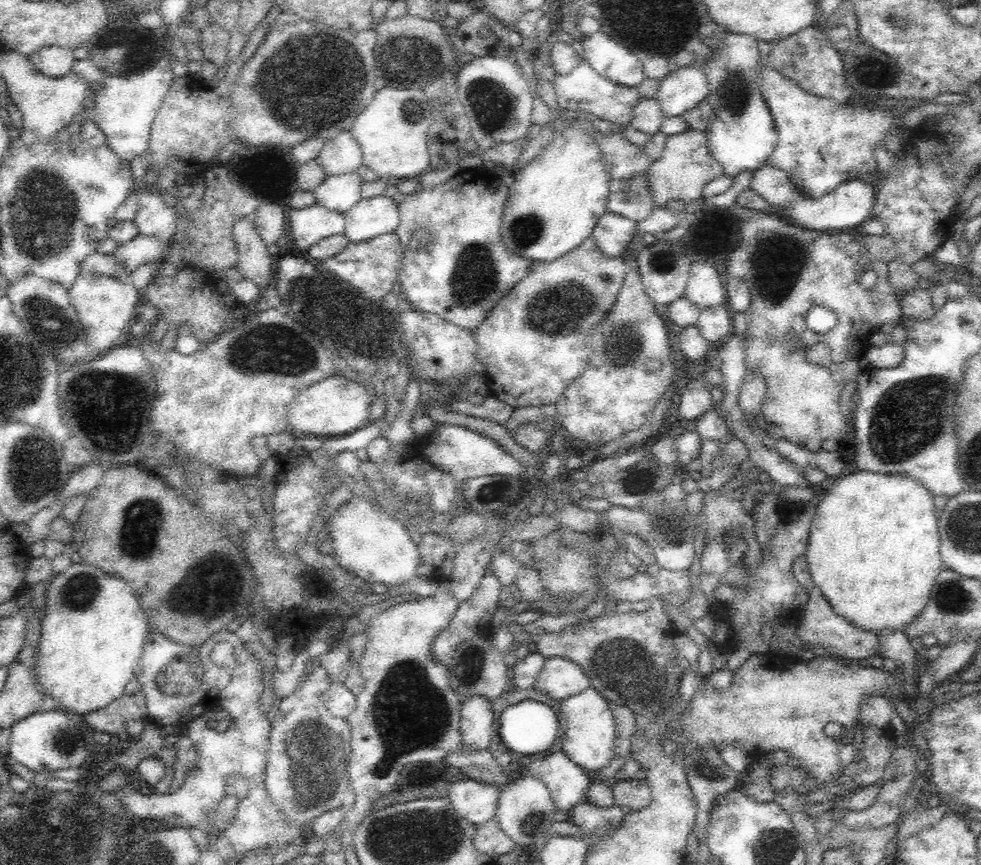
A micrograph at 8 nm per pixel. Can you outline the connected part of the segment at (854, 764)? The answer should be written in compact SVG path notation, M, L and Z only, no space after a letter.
M865 726L863 736L854 760L843 768L842 774L850 777L859 787L868 787L882 782L884 772L891 762L895 744L890 740L886 728Z

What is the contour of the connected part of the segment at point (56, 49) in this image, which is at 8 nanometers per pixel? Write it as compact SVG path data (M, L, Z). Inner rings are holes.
M46 46L27 57L42 75L50 79L58 79L71 72L70 68L72 68L74 60L72 51L72 49L62 48L61 46Z

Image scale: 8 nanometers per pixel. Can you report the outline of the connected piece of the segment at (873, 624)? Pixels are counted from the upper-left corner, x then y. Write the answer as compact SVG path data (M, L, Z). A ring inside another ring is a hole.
M859 470L858 472L850 472L838 477L834 481L827 493L817 499L817 511L810 525L809 543L806 550L805 558L809 564L811 579L813 583L822 591L824 598L830 603L832 610L838 616L844 618L848 622L856 625L858 628L869 630L874 634L882 632L882 630L902 630L910 622L914 622L922 610L926 608L926 604L930 598L931 590L936 584L936 580L943 568L940 550L940 530L937 523L937 513L933 501L933 494L926 490L925 486L918 484L916 480L912 480L911 476L906 476L903 473L888 473L880 474L878 472L868 472Z

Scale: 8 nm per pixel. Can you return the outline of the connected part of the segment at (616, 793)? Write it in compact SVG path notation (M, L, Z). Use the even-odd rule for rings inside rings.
M643 776L630 781L613 781L611 785L615 804L625 813L639 813L650 805L652 791Z

